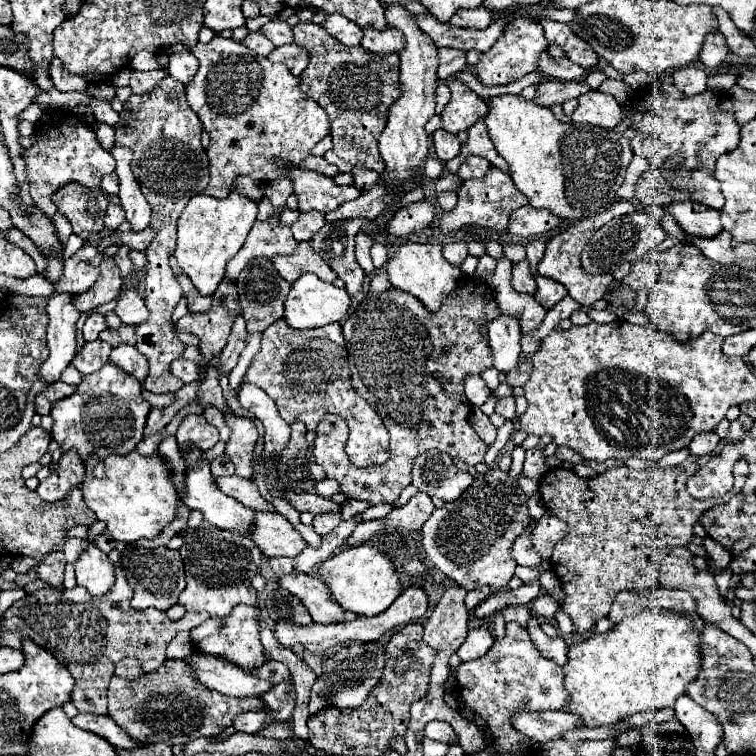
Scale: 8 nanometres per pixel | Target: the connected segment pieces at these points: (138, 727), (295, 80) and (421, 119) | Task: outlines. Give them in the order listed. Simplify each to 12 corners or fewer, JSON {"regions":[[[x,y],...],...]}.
{"regions":[[[179,659],[113,677],[109,717],[141,743],[215,737],[245,711]],[[219,35],[191,51],[207,195],[271,183],[329,135],[283,63]],[[401,5],[401,91],[379,137],[381,185],[401,201],[429,153],[437,47]]]}

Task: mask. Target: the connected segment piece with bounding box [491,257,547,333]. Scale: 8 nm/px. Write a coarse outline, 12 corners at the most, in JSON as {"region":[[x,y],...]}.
{"region":[[499,259],[491,289],[499,309],[515,315],[521,333],[547,315],[533,295],[511,287],[511,261]]}

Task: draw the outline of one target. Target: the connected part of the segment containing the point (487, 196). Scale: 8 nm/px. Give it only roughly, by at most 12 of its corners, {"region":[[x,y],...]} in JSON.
{"region":[[499,167],[463,181],[439,229],[505,231],[525,195]]}

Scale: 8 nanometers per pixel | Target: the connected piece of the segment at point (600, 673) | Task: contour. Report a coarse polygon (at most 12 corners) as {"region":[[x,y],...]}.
{"region":[[645,609],[569,647],[567,713],[607,727],[673,707],[699,615]]}

